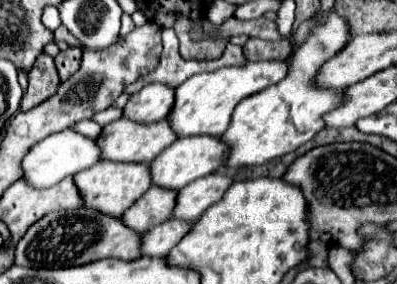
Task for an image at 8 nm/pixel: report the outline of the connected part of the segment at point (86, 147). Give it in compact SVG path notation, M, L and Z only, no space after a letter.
M63 130L37 142L27 152L25 160L21 160L21 170L23 170L23 180L27 180L27 184L31 184L33 188L51 188L63 178L93 166L97 160L99 160L99 148L93 138L85 138L73 130Z

